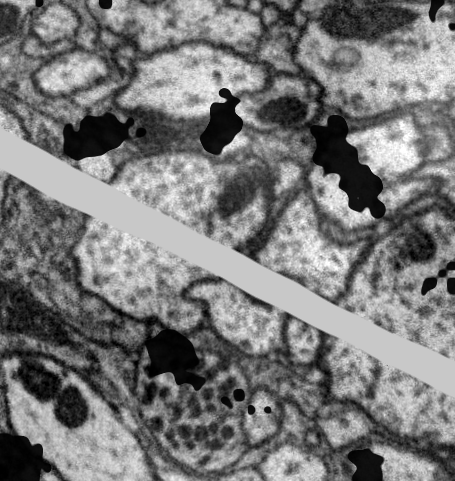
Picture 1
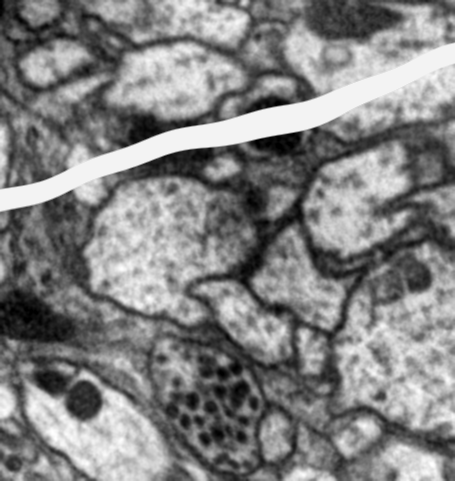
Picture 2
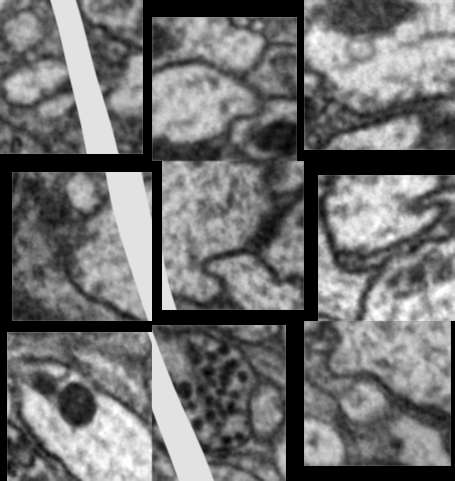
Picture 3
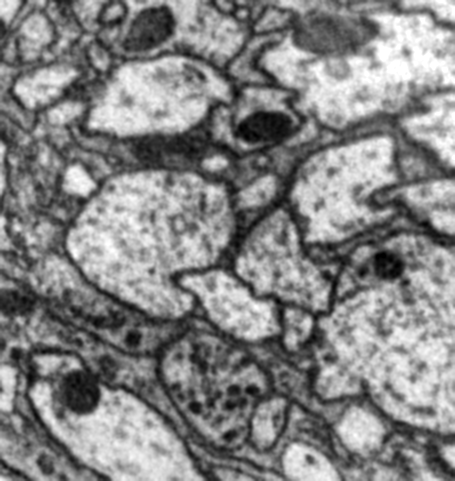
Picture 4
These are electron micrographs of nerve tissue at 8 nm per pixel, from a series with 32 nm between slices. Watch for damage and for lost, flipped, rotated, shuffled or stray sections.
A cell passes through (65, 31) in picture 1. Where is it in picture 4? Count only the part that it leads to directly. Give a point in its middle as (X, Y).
(37, 33)

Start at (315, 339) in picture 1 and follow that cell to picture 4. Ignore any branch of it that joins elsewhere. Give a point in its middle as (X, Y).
(299, 327)

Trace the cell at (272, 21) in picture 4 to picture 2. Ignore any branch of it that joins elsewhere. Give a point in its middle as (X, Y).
(292, 3)

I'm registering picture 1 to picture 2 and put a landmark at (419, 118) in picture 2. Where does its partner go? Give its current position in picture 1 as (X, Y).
(424, 98)

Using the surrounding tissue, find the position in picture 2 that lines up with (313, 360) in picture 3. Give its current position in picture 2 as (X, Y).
(313, 405)

